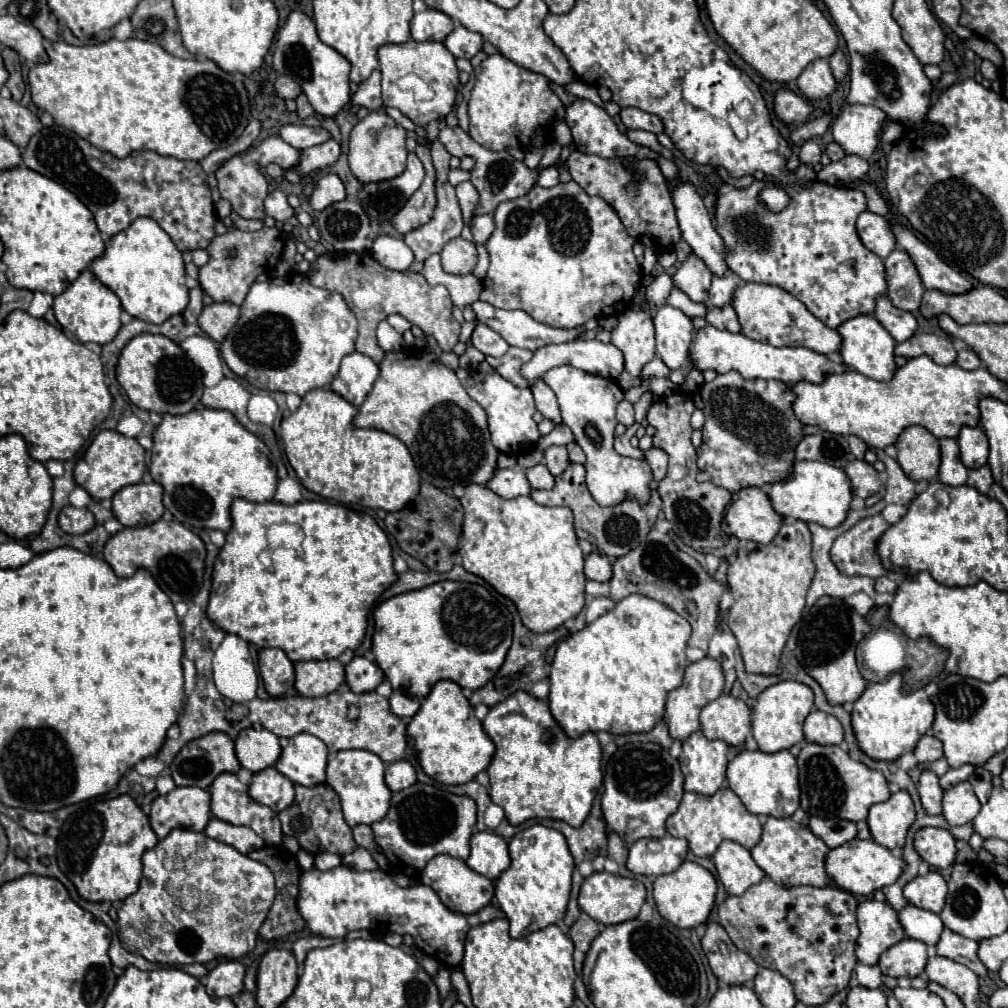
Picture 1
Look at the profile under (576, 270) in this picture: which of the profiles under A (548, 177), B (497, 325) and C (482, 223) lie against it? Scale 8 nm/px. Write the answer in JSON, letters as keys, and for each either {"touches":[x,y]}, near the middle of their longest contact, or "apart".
{"A":{"touches":[547,187]},"B":{"touches":[530,315]},"C":{"touches":[493,230]}}

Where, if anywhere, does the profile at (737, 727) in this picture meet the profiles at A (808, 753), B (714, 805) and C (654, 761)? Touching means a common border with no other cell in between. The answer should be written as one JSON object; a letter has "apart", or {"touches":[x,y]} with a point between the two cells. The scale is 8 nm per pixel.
{"A":"apart","B":"apart","C":"apart"}

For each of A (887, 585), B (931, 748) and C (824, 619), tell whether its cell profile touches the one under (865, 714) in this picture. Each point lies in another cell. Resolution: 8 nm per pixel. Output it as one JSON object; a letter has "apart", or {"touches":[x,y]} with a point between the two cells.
{"A":"apart","B":{"touches":[918,741]},"C":{"touches":[861,694]}}

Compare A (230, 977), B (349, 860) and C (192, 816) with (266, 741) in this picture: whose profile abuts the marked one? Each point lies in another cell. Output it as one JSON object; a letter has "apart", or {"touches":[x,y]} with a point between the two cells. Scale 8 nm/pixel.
{"A":"apart","B":"apart","C":"apart"}

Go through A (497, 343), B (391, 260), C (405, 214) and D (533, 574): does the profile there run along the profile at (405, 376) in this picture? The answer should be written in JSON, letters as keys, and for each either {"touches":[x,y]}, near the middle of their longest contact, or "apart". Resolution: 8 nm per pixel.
{"A":"apart","B":"apart","C":"apart","D":{"touches":[477,483]}}

